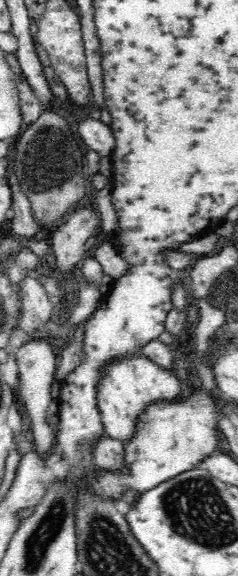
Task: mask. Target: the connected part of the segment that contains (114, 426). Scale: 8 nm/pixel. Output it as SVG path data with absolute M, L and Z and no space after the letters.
M133 355L123 362L111 363L99 383L98 400L105 431L111 439L129 443L141 417L157 403L177 403L181 397L181 383L170 370L165 371L144 355Z

